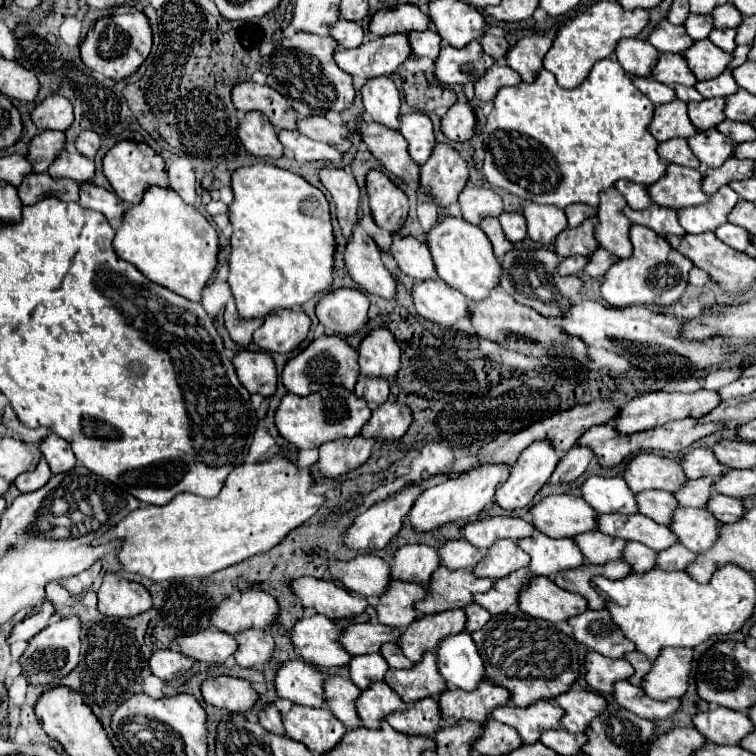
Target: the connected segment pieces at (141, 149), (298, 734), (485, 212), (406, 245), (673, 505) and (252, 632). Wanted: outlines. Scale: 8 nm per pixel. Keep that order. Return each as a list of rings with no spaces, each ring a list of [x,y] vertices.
[[[121,141],[121,143],[117,143],[103,157],[103,173],[109,179],[115,193],[129,205],[139,205],[145,191],[155,187],[155,185],[171,187],[167,171],[165,171],[163,157],[157,155],[147,143],[137,143],[137,141]]]
[[[293,705],[293,709],[283,717],[283,725],[287,737],[303,743],[317,755],[329,753],[345,735],[345,725],[325,707],[313,709]]]
[[[471,185],[461,191],[459,205],[463,211],[463,219],[473,225],[479,225],[485,217],[499,217],[503,213],[503,201],[497,193]]]
[[[393,235],[393,245],[389,253],[395,257],[399,263],[399,269],[409,275],[415,281],[427,281],[427,279],[437,279],[435,265],[431,261],[431,253],[427,243],[417,241],[413,237],[401,237]]]
[[[649,491],[649,493],[639,493],[639,513],[651,517],[657,523],[671,525],[673,523],[673,513],[679,507],[677,499],[669,491]]]
[[[247,629],[245,633],[235,635],[241,649],[233,655],[241,667],[261,667],[265,665],[275,651],[275,641],[269,631],[261,629]]]

